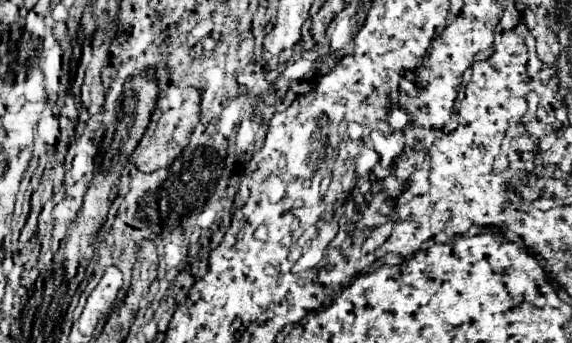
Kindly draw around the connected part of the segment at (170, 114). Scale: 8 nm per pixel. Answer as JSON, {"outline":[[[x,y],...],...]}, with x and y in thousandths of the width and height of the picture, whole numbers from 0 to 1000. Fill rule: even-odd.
{"outline":[[[329,254],[322,259],[318,271],[318,306],[304,312],[304,318],[294,318],[280,335],[276,347],[276,364],[273,364],[273,382],[269,394],[262,399],[262,417],[255,434],[248,434],[238,458],[238,487],[248,499],[248,504],[266,504],[280,487],[297,487],[297,475],[304,475],[304,464],[318,446],[318,434],[329,423],[329,405],[346,359],[346,329],[350,329],[350,271],[346,259],[339,254]]]}

